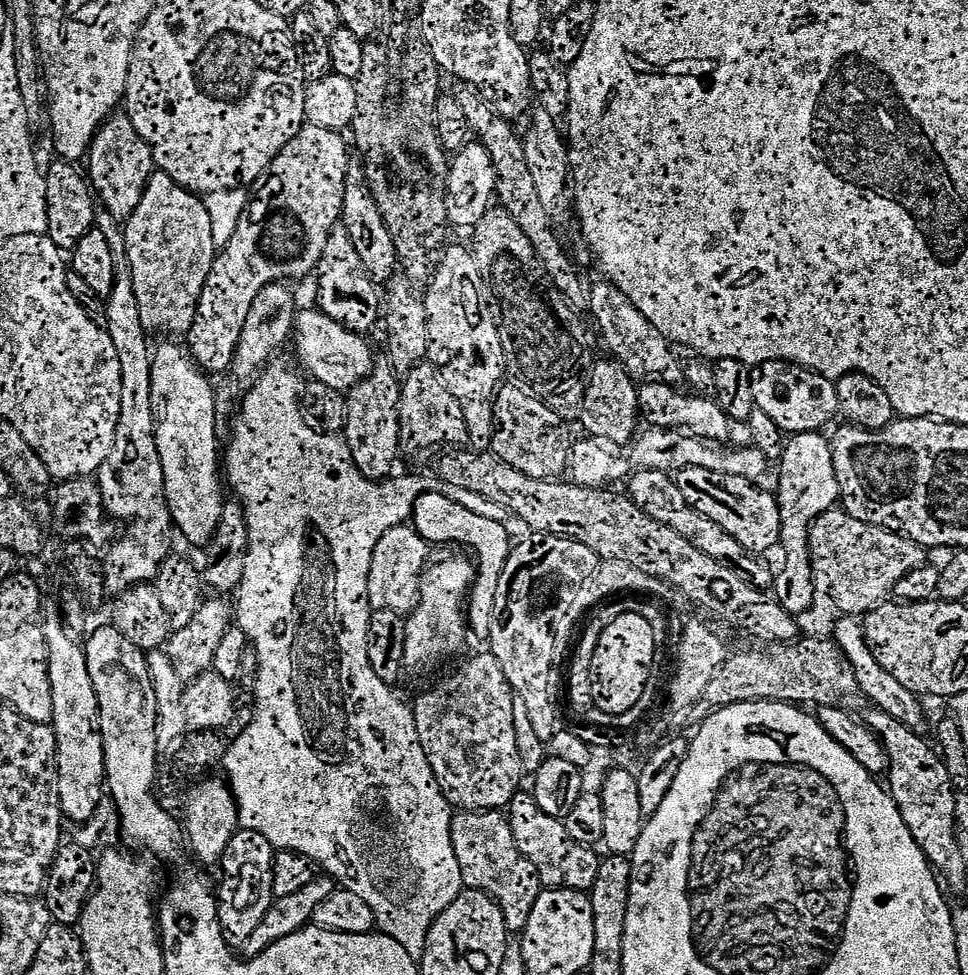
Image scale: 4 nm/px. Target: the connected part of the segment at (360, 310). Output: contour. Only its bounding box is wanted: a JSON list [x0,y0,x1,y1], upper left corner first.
[316,225,383,334]

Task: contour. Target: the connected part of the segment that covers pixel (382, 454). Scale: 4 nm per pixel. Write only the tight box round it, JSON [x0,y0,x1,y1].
[343,367,402,480]

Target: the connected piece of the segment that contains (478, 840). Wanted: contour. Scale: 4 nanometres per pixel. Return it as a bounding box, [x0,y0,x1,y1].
[452,810,542,933]

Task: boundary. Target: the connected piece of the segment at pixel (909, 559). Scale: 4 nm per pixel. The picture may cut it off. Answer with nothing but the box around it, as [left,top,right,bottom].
[808,510,926,618]

